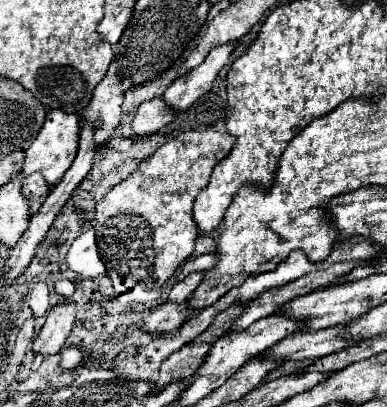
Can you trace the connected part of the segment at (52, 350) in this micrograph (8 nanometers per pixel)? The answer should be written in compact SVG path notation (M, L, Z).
M64 303L56 305L48 317L44 327L40 329L32 351L42 353L42 355L56 355L64 347L72 325L76 321L76 305L74 303Z

